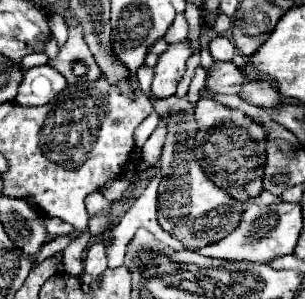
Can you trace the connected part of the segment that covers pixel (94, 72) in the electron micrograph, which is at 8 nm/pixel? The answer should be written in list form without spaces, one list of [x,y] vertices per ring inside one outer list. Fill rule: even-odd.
[[[74,17],[70,19],[68,31],[70,31],[70,35],[68,35],[66,45],[60,49],[58,57],[52,59],[48,65],[54,67],[58,73],[62,73],[70,85],[92,83],[92,81],[100,79],[102,73],[100,73],[98,65],[94,63],[94,57],[90,55],[90,49],[88,49],[88,45],[86,45],[84,37],[82,37],[82,29],[78,27],[78,21],[76,21]],[[74,63],[84,63],[86,69],[88,69],[86,75],[82,75],[82,77],[74,75],[74,71],[72,71]]]

